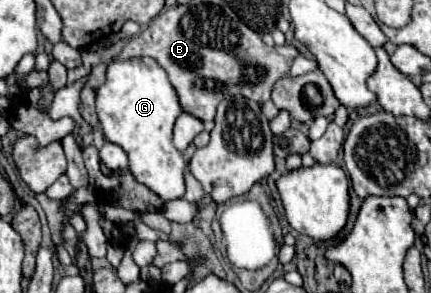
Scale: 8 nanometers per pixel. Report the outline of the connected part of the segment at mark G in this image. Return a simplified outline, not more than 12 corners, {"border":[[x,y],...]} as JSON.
{"border":[[112,59],[96,93],[136,181],[184,195],[182,109],[158,61]]}

